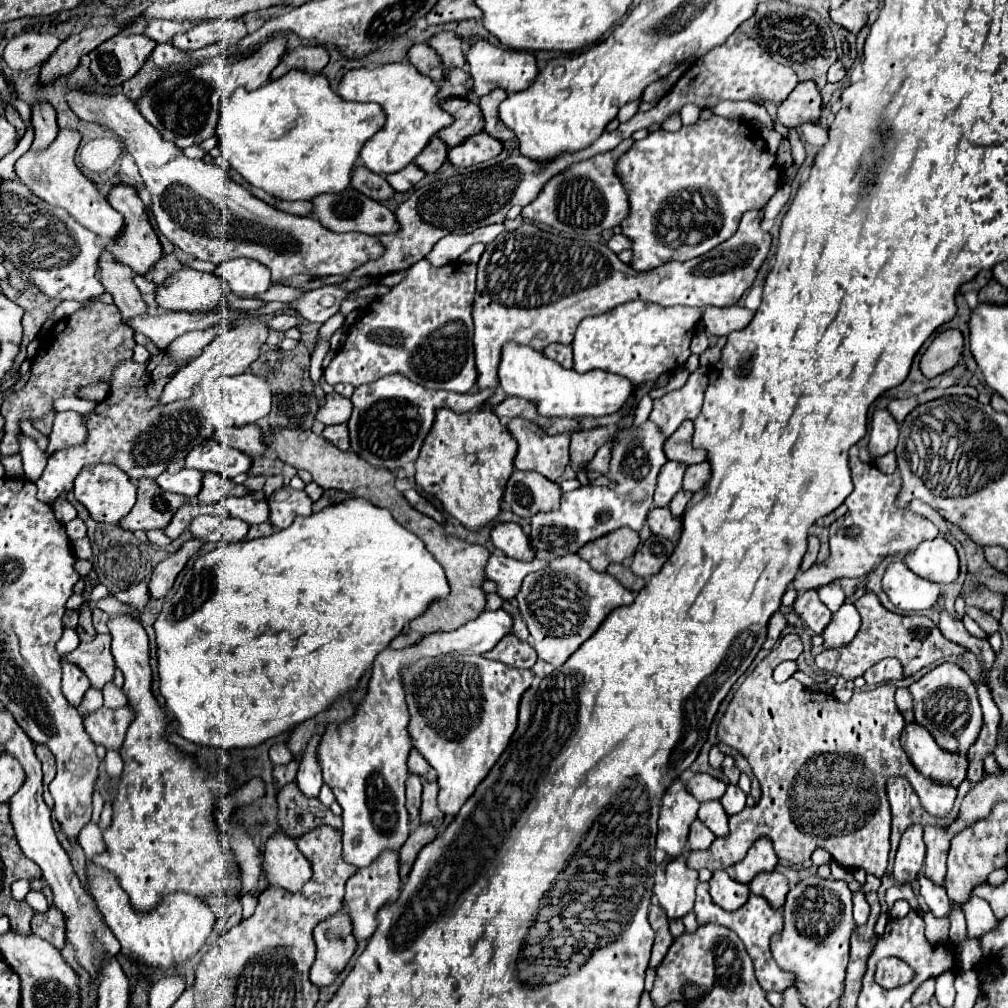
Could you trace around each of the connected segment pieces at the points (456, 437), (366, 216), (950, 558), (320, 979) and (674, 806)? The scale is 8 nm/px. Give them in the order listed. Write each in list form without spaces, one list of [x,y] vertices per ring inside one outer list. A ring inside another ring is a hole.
[[[483,405],[473,415],[453,413],[443,407],[437,411],[435,423],[415,461],[415,481],[425,493],[435,495],[447,515],[475,531],[499,515],[505,483],[513,473],[517,441],[507,427],[501,425],[491,405]]]
[[[347,187],[341,193],[319,195],[319,197],[311,199],[311,203],[313,203],[311,213],[317,217],[317,221],[321,221],[323,227],[327,227],[329,231],[335,231],[335,233],[357,231],[357,233],[365,233],[365,235],[381,235],[381,233],[393,233],[399,229],[399,223],[395,221],[393,213],[387,207],[361,195],[359,191],[355,191],[351,187]]]
[[[943,537],[919,543],[905,555],[905,565],[919,577],[933,583],[953,583],[959,575],[959,559],[955,547]]]
[[[345,903],[335,915],[315,925],[313,939],[317,947],[317,957],[311,967],[309,979],[313,985],[325,987],[337,979],[337,975],[347,967],[351,955],[357,949],[353,923]]]
[[[675,779],[669,791],[663,795],[657,835],[657,847],[663,849],[671,859],[683,853],[687,845],[689,825],[697,819],[697,809],[699,803],[685,791],[685,783]]]

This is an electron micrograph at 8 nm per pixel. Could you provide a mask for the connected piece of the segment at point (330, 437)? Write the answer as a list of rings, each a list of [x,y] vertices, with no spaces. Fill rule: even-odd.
[[[347,423],[343,425],[331,425],[323,429],[323,437],[327,441],[331,441],[335,447],[347,451],[349,449],[349,431],[347,431]]]

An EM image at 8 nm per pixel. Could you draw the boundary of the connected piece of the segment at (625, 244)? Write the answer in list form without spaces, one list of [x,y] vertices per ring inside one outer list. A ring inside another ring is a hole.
[[[613,235],[613,237],[607,241],[607,247],[609,247],[611,251],[619,253],[619,251],[623,251],[623,249],[631,249],[631,243],[629,243],[629,239],[625,239],[623,235]]]

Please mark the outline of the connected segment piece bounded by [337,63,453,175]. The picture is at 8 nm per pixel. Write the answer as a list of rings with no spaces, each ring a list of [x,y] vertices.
[[[389,63],[379,65],[375,69],[351,69],[343,75],[339,85],[339,95],[347,101],[373,101],[383,107],[387,115],[387,123],[381,131],[377,131],[365,147],[361,147],[361,161],[367,169],[373,169],[375,173],[397,173],[409,163],[415,161],[415,157],[425,149],[425,143],[443,127],[449,127],[453,123],[453,117],[443,111],[437,103],[437,91],[439,85],[433,83],[429,77],[421,75],[419,71],[413,71],[409,63]]]

